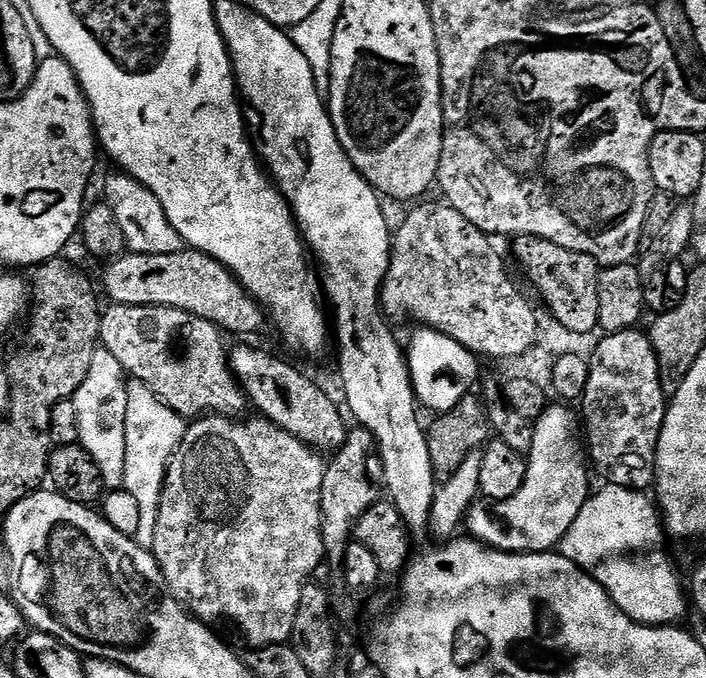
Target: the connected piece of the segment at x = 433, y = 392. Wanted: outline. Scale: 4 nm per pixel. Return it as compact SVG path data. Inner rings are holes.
M423 326L415 330L417 332L413 334L412 341L406 344L406 355L417 401L423 407L425 404L432 414L448 412L454 406L458 406L463 396L473 391L472 383L480 372L481 361L475 352L466 350L446 334Z

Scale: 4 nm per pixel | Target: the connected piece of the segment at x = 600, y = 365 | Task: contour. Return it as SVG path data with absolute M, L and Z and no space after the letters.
M635 327L621 332L607 333L589 359L590 378L586 381L582 401L582 407L584 407L582 432L586 437L587 455L595 471L597 468L605 476L603 479L607 483L637 490L648 490L653 487L656 479L658 438L662 434L670 400L666 395L664 380L660 377L660 363L652 345L651 335L647 331L640 331L639 327Z

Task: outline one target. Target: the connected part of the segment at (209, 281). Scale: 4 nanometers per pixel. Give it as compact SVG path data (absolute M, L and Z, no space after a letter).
M185 250L174 254L138 254L128 252L109 260L104 268L104 292L109 296L112 304L126 306L166 306L186 310L198 318L206 318L206 322L216 324L225 333L233 332L236 336L252 336L260 327L266 324L266 313L260 307L260 302L252 297L240 284L239 278L222 262L210 258L204 252Z

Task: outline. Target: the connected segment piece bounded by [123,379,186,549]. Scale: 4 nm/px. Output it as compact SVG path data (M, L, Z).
M128 380L126 390L126 474L124 475L123 491L128 492L138 501L138 511L142 514L142 518L138 522L138 534L134 539L137 544L147 549L151 549L154 542L154 526L158 522L158 506L166 482L168 463L172 461L172 456L182 442L185 427L185 417L170 410L170 406L166 406L166 402L162 402L158 398L158 394L154 394L154 390L150 390L150 386L146 386L140 380Z

